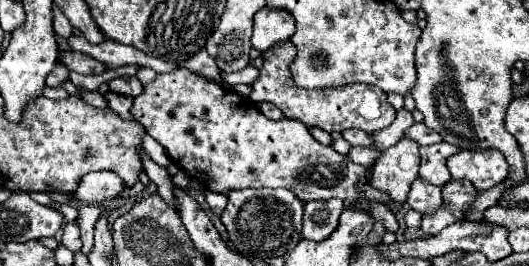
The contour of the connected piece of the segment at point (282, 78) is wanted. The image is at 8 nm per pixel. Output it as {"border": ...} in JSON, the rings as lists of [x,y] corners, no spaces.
{"border":[[[284,41],[280,45],[276,45],[274,49],[264,53],[264,65],[260,69],[260,77],[252,83],[252,91],[250,91],[250,99],[256,103],[268,101],[274,103],[276,107],[282,109],[286,119],[298,119],[308,127],[320,127],[328,133],[332,131],[344,131],[350,127],[362,129],[366,133],[374,133],[378,129],[388,127],[394,119],[396,119],[396,111],[394,107],[388,103],[386,93],[380,93],[380,103],[382,103],[382,115],[378,119],[364,119],[356,109],[358,103],[362,99],[362,89],[358,89],[358,83],[354,85],[346,85],[346,87],[338,87],[338,89],[300,89],[296,87],[296,83],[292,81],[290,69],[288,65],[292,63],[292,59],[296,57],[296,47],[290,41]]]}

